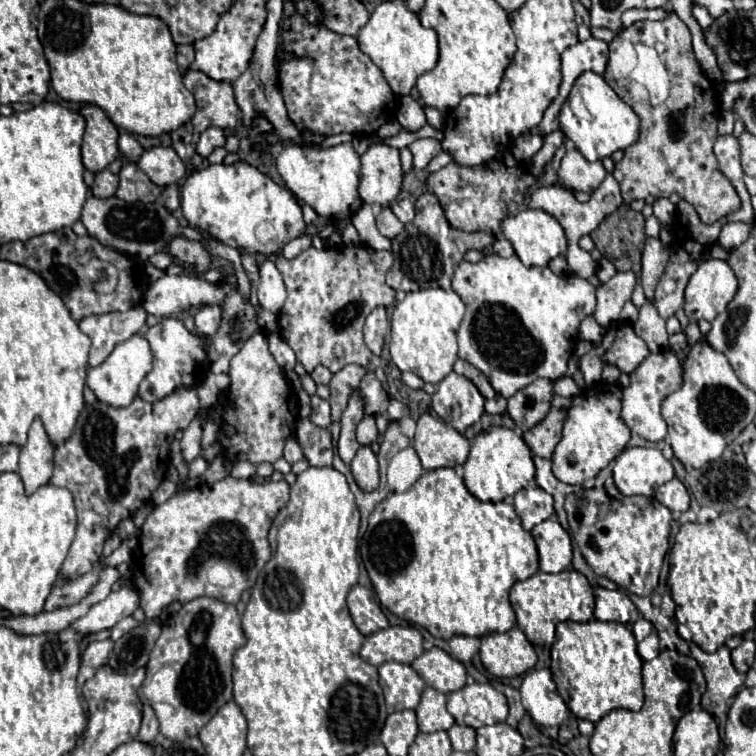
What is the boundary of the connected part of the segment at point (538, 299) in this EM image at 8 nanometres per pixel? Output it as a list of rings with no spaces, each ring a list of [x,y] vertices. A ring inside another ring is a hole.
[[[490,254],[476,264],[462,260],[456,266],[452,290],[466,304],[466,316],[458,330],[458,356],[476,366],[490,380],[492,388],[504,398],[510,398],[520,388],[532,384],[538,378],[546,378],[552,382],[562,378],[568,370],[568,360],[578,342],[576,336],[580,330],[580,322],[596,308],[596,288],[588,280],[582,280],[574,274],[558,276],[548,266],[526,268],[518,260],[518,256],[502,258]]]

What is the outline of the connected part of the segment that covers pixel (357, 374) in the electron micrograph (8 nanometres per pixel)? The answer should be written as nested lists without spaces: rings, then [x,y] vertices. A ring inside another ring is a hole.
[[[348,364],[340,372],[336,372],[330,380],[330,406],[332,406],[332,422],[338,422],[342,412],[346,410],[348,398],[352,390],[358,386],[366,370],[358,364]]]

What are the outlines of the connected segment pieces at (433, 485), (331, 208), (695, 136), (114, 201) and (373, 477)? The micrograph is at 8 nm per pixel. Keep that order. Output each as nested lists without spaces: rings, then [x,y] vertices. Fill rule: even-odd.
[[[438,468],[438,470],[430,470],[426,472],[410,490],[402,492],[402,494],[390,494],[386,500],[382,500],[374,512],[370,514],[368,518],[368,530],[360,542],[360,556],[362,556],[362,562],[368,570],[368,576],[374,584],[374,590],[378,594],[378,600],[384,608],[388,608],[392,614],[396,614],[398,618],[402,620],[408,620],[412,624],[418,624],[422,628],[426,628],[434,638],[444,638],[444,640],[450,640],[452,636],[456,634],[462,634],[462,636],[484,636],[484,634],[490,634],[490,632],[508,632],[510,628],[516,626],[516,614],[510,606],[510,600],[508,600],[508,592],[512,588],[514,582],[518,580],[526,580],[530,578],[532,574],[538,572],[538,550],[536,550],[536,544],[534,544],[534,538],[530,536],[530,532],[526,532],[520,524],[520,518],[518,514],[514,512],[514,508],[506,502],[500,502],[500,504],[492,504],[492,502],[480,502],[478,498],[474,498],[466,486],[464,486],[464,480],[454,472],[454,468]]]
[[[350,142],[318,148],[318,146],[298,146],[288,144],[276,158],[276,168],[284,186],[304,204],[312,206],[318,216],[338,220],[350,220],[362,206],[358,196],[360,184],[360,156]]]
[[[670,12],[664,20],[636,22],[634,28],[638,30],[638,40],[642,44],[652,44],[666,66],[670,76],[670,96],[660,106],[652,106],[650,102],[634,102],[630,90],[624,90],[624,84],[618,80],[614,70],[614,60],[618,60],[620,54],[620,42],[618,46],[616,38],[610,42],[612,56],[604,78],[614,92],[634,108],[642,122],[638,142],[624,150],[624,158],[614,168],[614,178],[620,184],[622,198],[626,204],[632,200],[654,204],[658,198],[668,198],[676,192],[696,208],[704,224],[714,224],[740,208],[740,198],[730,180],[726,180],[726,176],[718,170],[718,162],[712,152],[714,140],[718,138],[718,88],[694,58],[690,30],[674,12]]]
[[[90,194],[82,210],[82,224],[86,226],[88,234],[94,236],[102,246],[114,248],[142,262],[146,262],[156,252],[162,252],[172,238],[182,234],[182,226],[162,204],[142,204],[142,202],[130,204],[116,196],[102,200]]]
[[[362,446],[352,464],[352,474],[354,474],[354,480],[356,484],[364,490],[364,492],[372,492],[378,488],[380,484],[380,474],[378,474],[378,460],[374,456],[374,452],[368,448],[368,446]]]

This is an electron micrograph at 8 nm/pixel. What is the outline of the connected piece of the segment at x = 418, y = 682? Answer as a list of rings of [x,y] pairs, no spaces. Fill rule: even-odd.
[[[384,662],[378,666],[378,674],[388,712],[416,708],[420,704],[420,696],[426,688],[426,682],[418,676],[418,672],[414,672],[410,664]]]

